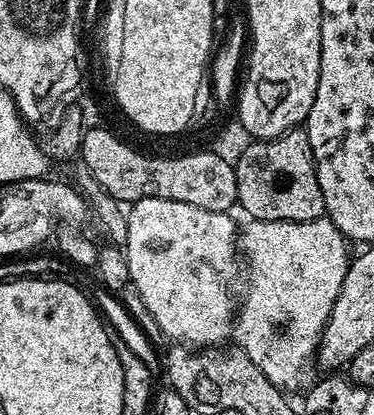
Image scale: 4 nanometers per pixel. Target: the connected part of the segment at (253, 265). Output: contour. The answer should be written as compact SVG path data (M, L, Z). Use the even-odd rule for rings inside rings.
M326 215L302 224L255 219L248 223L239 236L239 248L247 265L247 287L235 321L235 344L245 351L255 366L259 366L259 370L263 370L263 374L267 374L267 378L271 378L276 388L289 394L300 393L314 383L321 332L335 306L335 298L339 298L343 278L349 269L350 245Z

